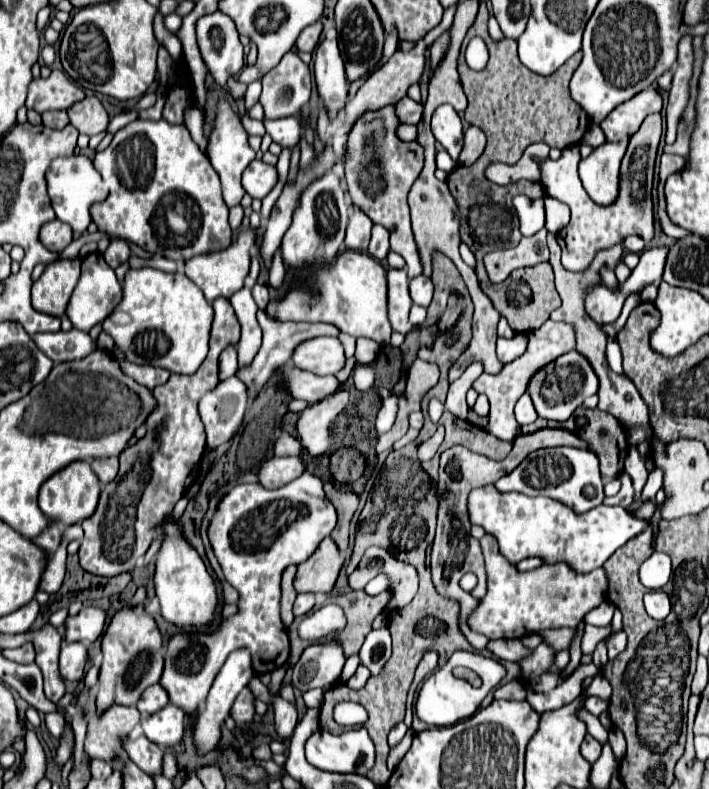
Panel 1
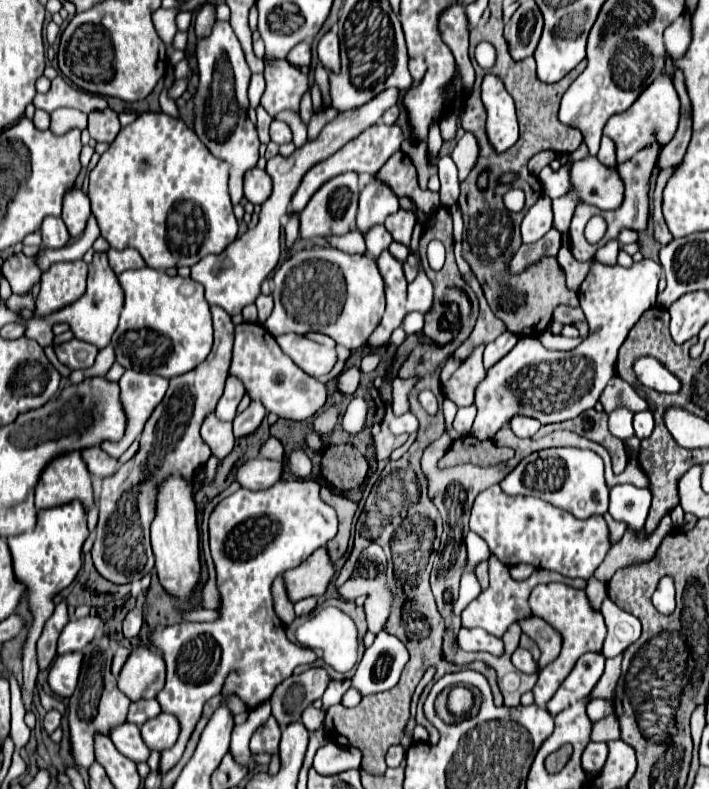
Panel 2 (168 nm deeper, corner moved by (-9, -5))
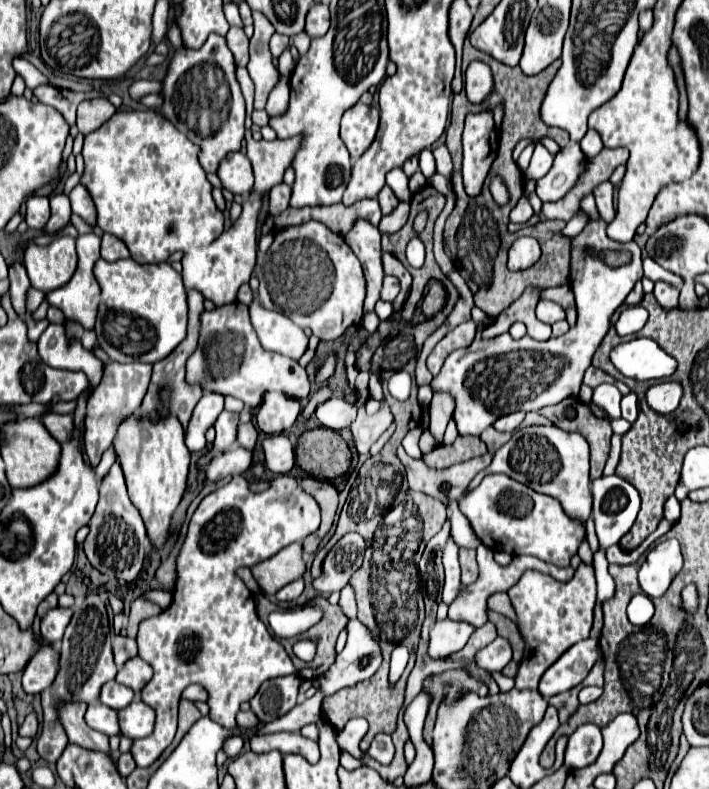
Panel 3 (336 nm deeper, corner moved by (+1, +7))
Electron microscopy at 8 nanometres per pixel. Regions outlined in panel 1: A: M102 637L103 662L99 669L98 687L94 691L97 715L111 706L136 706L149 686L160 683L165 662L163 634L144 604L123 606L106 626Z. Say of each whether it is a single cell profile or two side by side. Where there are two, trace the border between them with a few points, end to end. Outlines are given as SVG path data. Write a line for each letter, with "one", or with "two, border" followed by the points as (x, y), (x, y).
A: one

